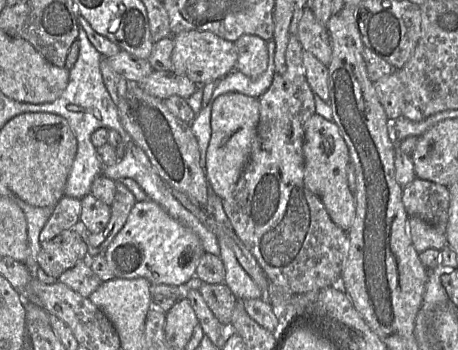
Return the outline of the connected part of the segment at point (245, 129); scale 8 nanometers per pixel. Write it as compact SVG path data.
M229 92L220 95L214 101L211 114L211 139L206 153L207 184L209 181L215 193L222 199L231 195L249 161L253 144L257 139L259 119L259 98Z

